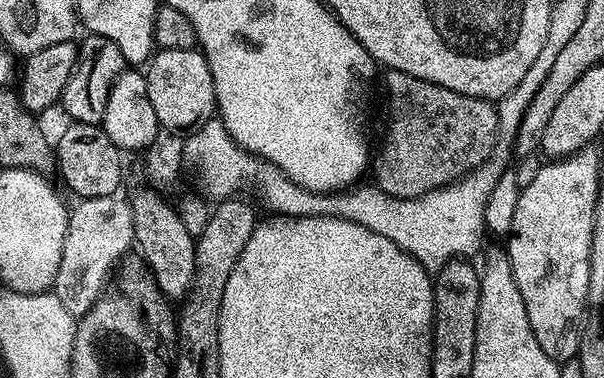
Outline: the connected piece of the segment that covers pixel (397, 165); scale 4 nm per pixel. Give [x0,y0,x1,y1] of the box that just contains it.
[373,70,499,198]

